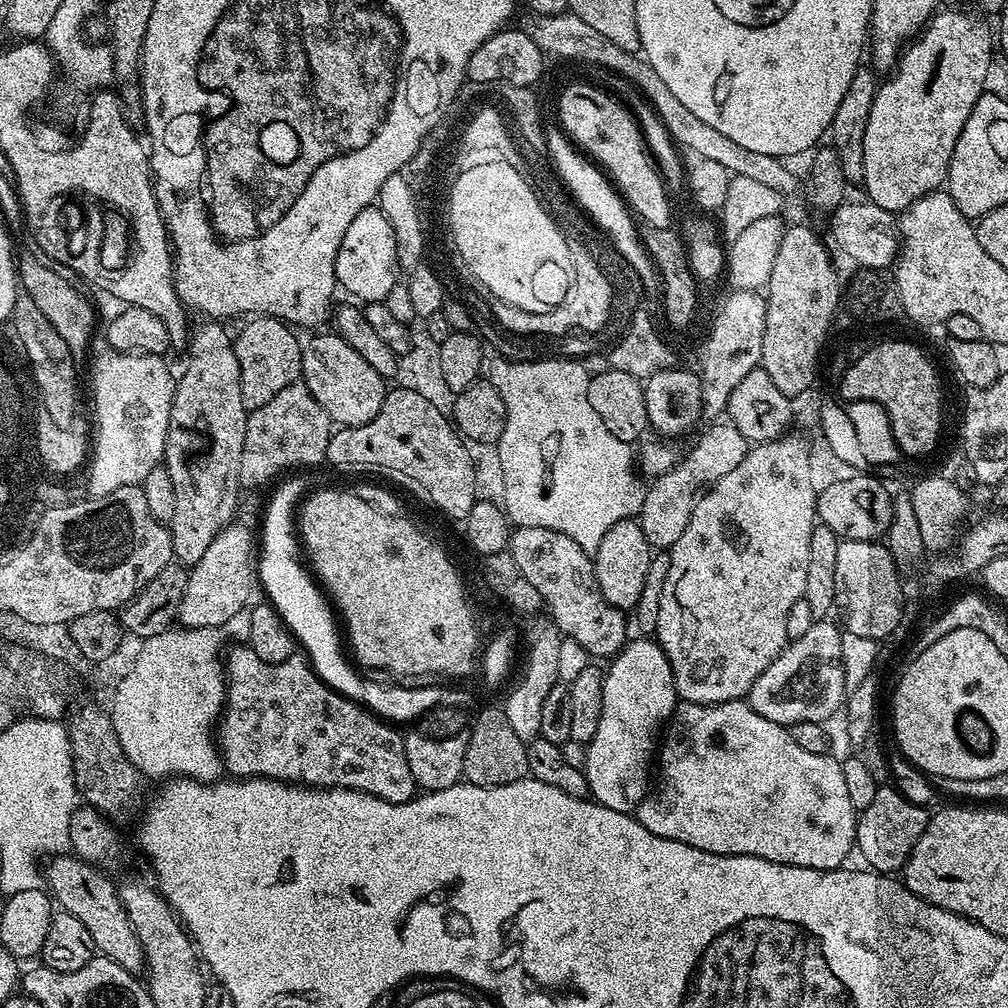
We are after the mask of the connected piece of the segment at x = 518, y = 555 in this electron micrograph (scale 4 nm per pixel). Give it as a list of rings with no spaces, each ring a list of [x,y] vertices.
[[[517,527],[510,536],[510,551],[518,570],[538,590],[543,607],[549,608],[551,619],[567,639],[578,642],[588,652],[589,657],[611,658],[628,643],[630,620],[621,609],[608,604],[596,585],[594,560],[589,553],[561,532],[549,528]]]

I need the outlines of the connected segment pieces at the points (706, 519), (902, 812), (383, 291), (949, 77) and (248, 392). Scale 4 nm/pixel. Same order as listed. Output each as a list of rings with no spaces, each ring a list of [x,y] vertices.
[[[792,435],[749,447],[742,462],[695,501],[689,524],[670,547],[670,570],[662,586],[654,636],[668,658],[681,701],[715,706],[747,697],[758,674],[789,643],[786,616],[806,590],[810,534],[818,523],[818,484],[812,481],[812,456],[807,442]]]
[[[880,786],[870,806],[859,813],[856,822],[855,847],[864,855],[869,869],[881,874],[896,874],[903,869],[912,854],[912,847],[926,830],[930,812],[923,803],[909,799],[904,792],[892,786]]]
[[[379,207],[363,208],[350,222],[346,234],[342,238],[342,246],[338,246],[336,255],[336,283],[345,288],[360,302],[387,301],[390,290],[398,283],[398,265],[396,259],[395,232],[390,222],[384,217]]]
[[[937,11],[926,27],[907,45],[906,51],[899,57],[898,67],[891,73],[888,80],[879,85],[876,97],[870,110],[870,118],[866,122],[866,138],[864,139],[864,179],[862,188],[868,191],[867,199],[878,207],[885,208],[890,213],[900,214],[911,207],[916,200],[922,199],[930,192],[935,192],[948,179],[950,158],[954,154],[954,146],[958,142],[958,134],[962,134],[962,126],[966,126],[966,118],[970,118],[970,110],[978,102],[978,98],[985,91],[984,79],[987,68],[994,62],[994,56],[988,51],[994,48],[994,36],[988,33],[988,28],[976,16],[968,12],[943,12]]]
[[[252,318],[234,341],[234,349],[240,371],[240,403],[251,410],[270,402],[274,394],[293,383],[294,352],[289,325],[276,318]]]

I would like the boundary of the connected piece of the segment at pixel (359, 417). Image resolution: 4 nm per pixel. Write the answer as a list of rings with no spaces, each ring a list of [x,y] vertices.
[[[335,334],[329,336],[316,336],[304,348],[304,353],[299,353],[298,368],[304,371],[302,383],[309,395],[324,408],[329,421],[340,426],[364,424],[382,406],[386,395],[385,377],[379,376],[345,340]]]

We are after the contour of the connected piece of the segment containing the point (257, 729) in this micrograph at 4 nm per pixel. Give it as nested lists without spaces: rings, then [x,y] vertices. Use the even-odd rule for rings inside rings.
[[[250,647],[234,649],[228,662],[226,658],[226,703],[219,726],[218,748],[222,753],[222,764],[232,771],[229,773],[233,777],[267,778],[295,782],[300,786],[319,786],[325,790],[333,786],[350,788],[367,792],[379,800],[389,800],[391,804],[402,804],[417,795],[416,783],[406,766],[404,736],[355,699],[329,688],[303,655],[293,654],[286,662],[267,664]]]

